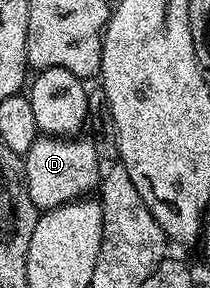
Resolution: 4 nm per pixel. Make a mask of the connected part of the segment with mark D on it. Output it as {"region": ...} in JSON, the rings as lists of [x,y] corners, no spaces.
{"region":[[[48,134],[37,138],[23,155],[23,179],[25,189],[38,210],[62,208],[64,204],[80,201],[99,184],[97,148],[89,140],[58,138]]]}

